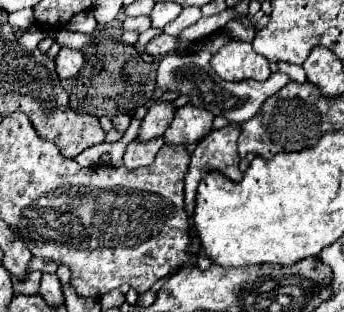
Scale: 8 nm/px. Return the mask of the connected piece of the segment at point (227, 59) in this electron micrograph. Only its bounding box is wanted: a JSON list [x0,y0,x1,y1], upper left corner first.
[211,40,271,82]

